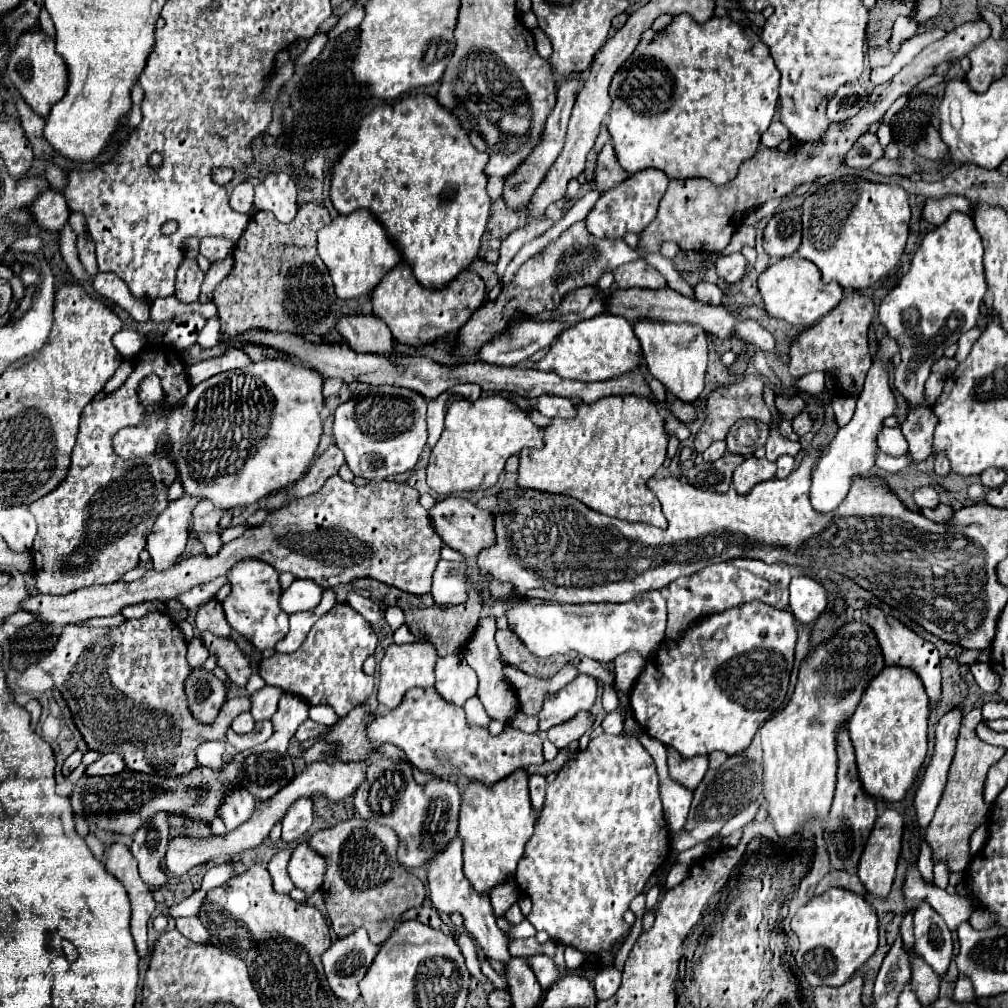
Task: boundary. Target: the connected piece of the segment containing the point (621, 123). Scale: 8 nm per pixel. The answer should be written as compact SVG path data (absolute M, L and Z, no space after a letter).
M688 13L676 15L672 19L672 23L664 31L658 31L650 43L640 41L638 47L634 49L632 59L628 59L612 79L612 85L610 85L612 109L610 109L610 119L608 119L608 131L612 135L612 143L614 143L614 151L616 151L620 167L630 175L638 173L642 169L654 167L658 171L664 171L668 179L708 179L716 187L726 185L728 181L732 181L738 175L740 165L746 159L754 157L754 153L758 151L760 139L762 139L764 131L768 129L768 125L776 113L776 107L778 107L778 85L780 85L780 73L772 61L770 49L768 49L768 45L762 43L762 39L750 27L744 27L744 31L742 31L742 25L732 23L728 17L714 17L714 19L706 21L704 25L698 25Z

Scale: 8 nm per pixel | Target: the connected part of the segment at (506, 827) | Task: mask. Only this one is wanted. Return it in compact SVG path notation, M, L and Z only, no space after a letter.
M518 769L494 787L470 783L464 789L458 835L464 843L464 875L480 893L490 893L496 885L506 883L524 857L526 843L532 837L536 811L530 805L528 775Z

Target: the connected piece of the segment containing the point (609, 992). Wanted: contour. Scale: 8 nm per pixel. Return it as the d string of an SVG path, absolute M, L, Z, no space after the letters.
M610 967L610 969L604 969L596 975L594 979L594 989L596 989L596 997L598 999L610 999L618 987L620 987L620 979L622 979L622 973L616 969L616 967Z

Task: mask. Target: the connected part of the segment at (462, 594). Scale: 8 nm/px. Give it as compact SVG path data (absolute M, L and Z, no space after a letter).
M440 561L434 571L434 585L432 585L432 597L436 603L442 605L458 605L466 601L466 589L468 589L468 577L464 577L464 565L452 563L452 561Z

